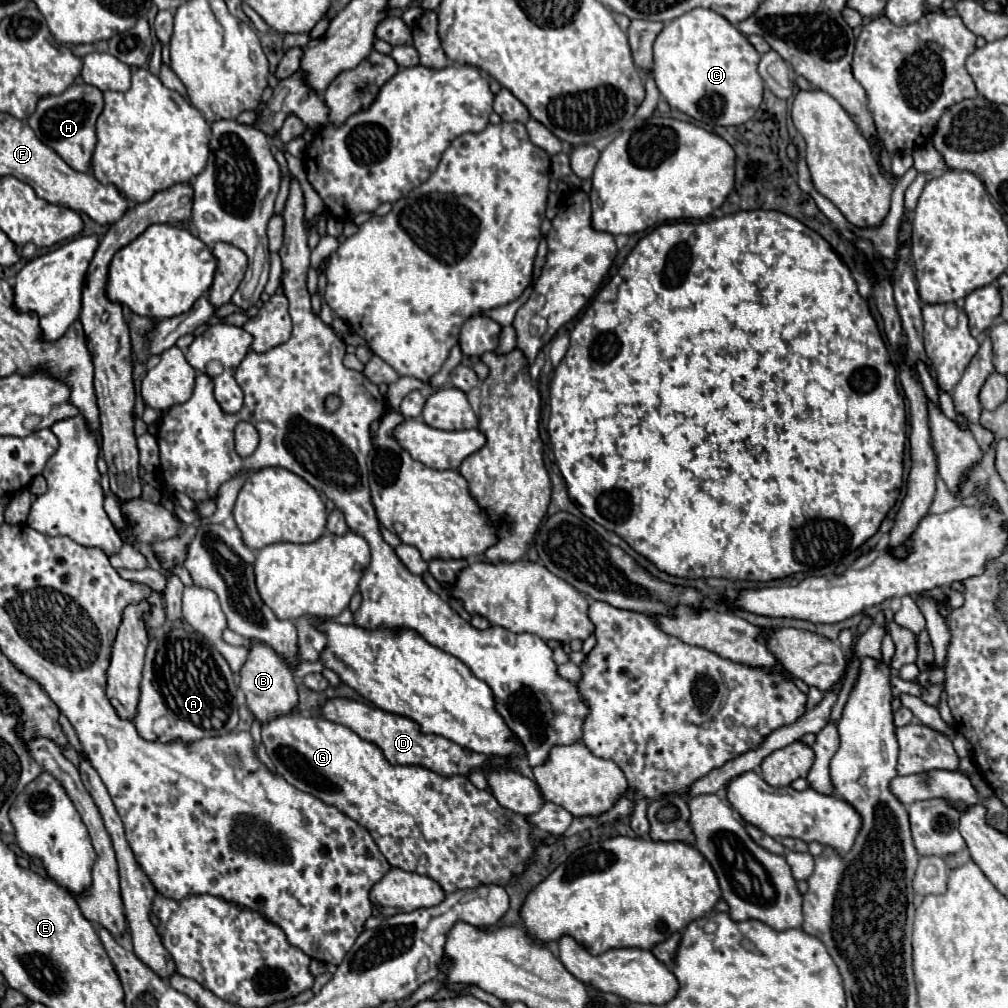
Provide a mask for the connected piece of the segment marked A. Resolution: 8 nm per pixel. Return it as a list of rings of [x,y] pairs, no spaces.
[[[167,629],[159,631],[147,647],[145,669],[141,681],[141,695],[137,705],[137,715],[133,719],[139,735],[149,741],[185,741],[193,743],[203,737],[215,737],[223,733],[231,733],[237,725],[237,685],[233,679],[233,671],[229,669],[223,655],[209,643],[203,635],[185,629]]]

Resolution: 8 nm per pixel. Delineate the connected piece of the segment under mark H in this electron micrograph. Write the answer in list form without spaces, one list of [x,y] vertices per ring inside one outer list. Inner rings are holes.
[[[75,83],[67,91],[59,95],[47,95],[39,99],[35,113],[27,119],[31,129],[37,133],[37,137],[57,151],[65,163],[69,163],[75,171],[87,173],[91,171],[91,155],[97,143],[95,137],[95,121],[103,111],[103,93],[87,83]]]

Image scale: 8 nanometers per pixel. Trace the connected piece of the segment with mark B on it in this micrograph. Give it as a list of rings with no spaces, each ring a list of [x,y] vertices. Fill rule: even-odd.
[[[257,641],[249,647],[247,661],[239,671],[239,689],[245,693],[249,709],[261,723],[267,723],[277,715],[291,713],[291,709],[297,705],[297,687],[293,681],[293,673],[283,663],[283,659],[263,641]]]

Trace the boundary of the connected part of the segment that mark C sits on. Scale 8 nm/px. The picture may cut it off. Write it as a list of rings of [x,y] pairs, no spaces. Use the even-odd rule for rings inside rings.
[[[693,9],[659,33],[655,41],[653,77],[667,103],[689,117],[711,125],[743,125],[763,101],[763,79],[757,73],[761,55],[723,15]]]

